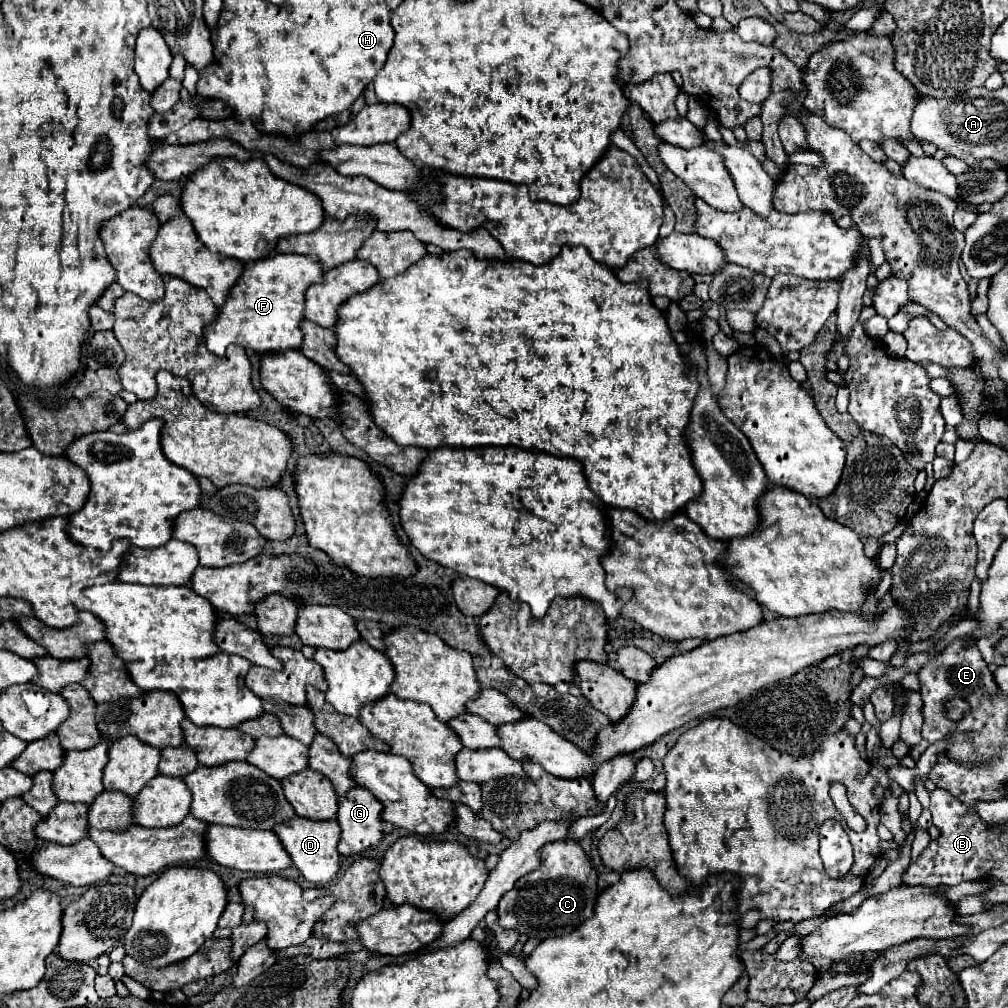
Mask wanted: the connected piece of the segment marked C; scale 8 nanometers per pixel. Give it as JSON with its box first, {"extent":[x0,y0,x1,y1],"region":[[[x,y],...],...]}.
{"extent":[497,841,597,939],"region":[[[555,841],[541,849],[541,865],[521,877],[515,887],[505,893],[497,905],[499,925],[503,929],[517,929],[519,935],[549,939],[573,933],[583,921],[593,917],[597,899],[597,871],[589,865],[577,841]]]}

